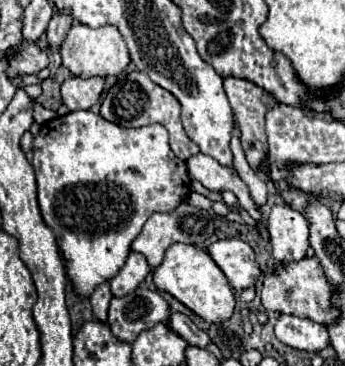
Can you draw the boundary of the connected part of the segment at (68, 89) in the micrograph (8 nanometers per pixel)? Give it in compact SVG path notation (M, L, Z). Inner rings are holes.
M68 78L64 80L60 92L62 92L62 102L68 106L68 110L90 110L100 94L102 94L104 80L102 78Z

